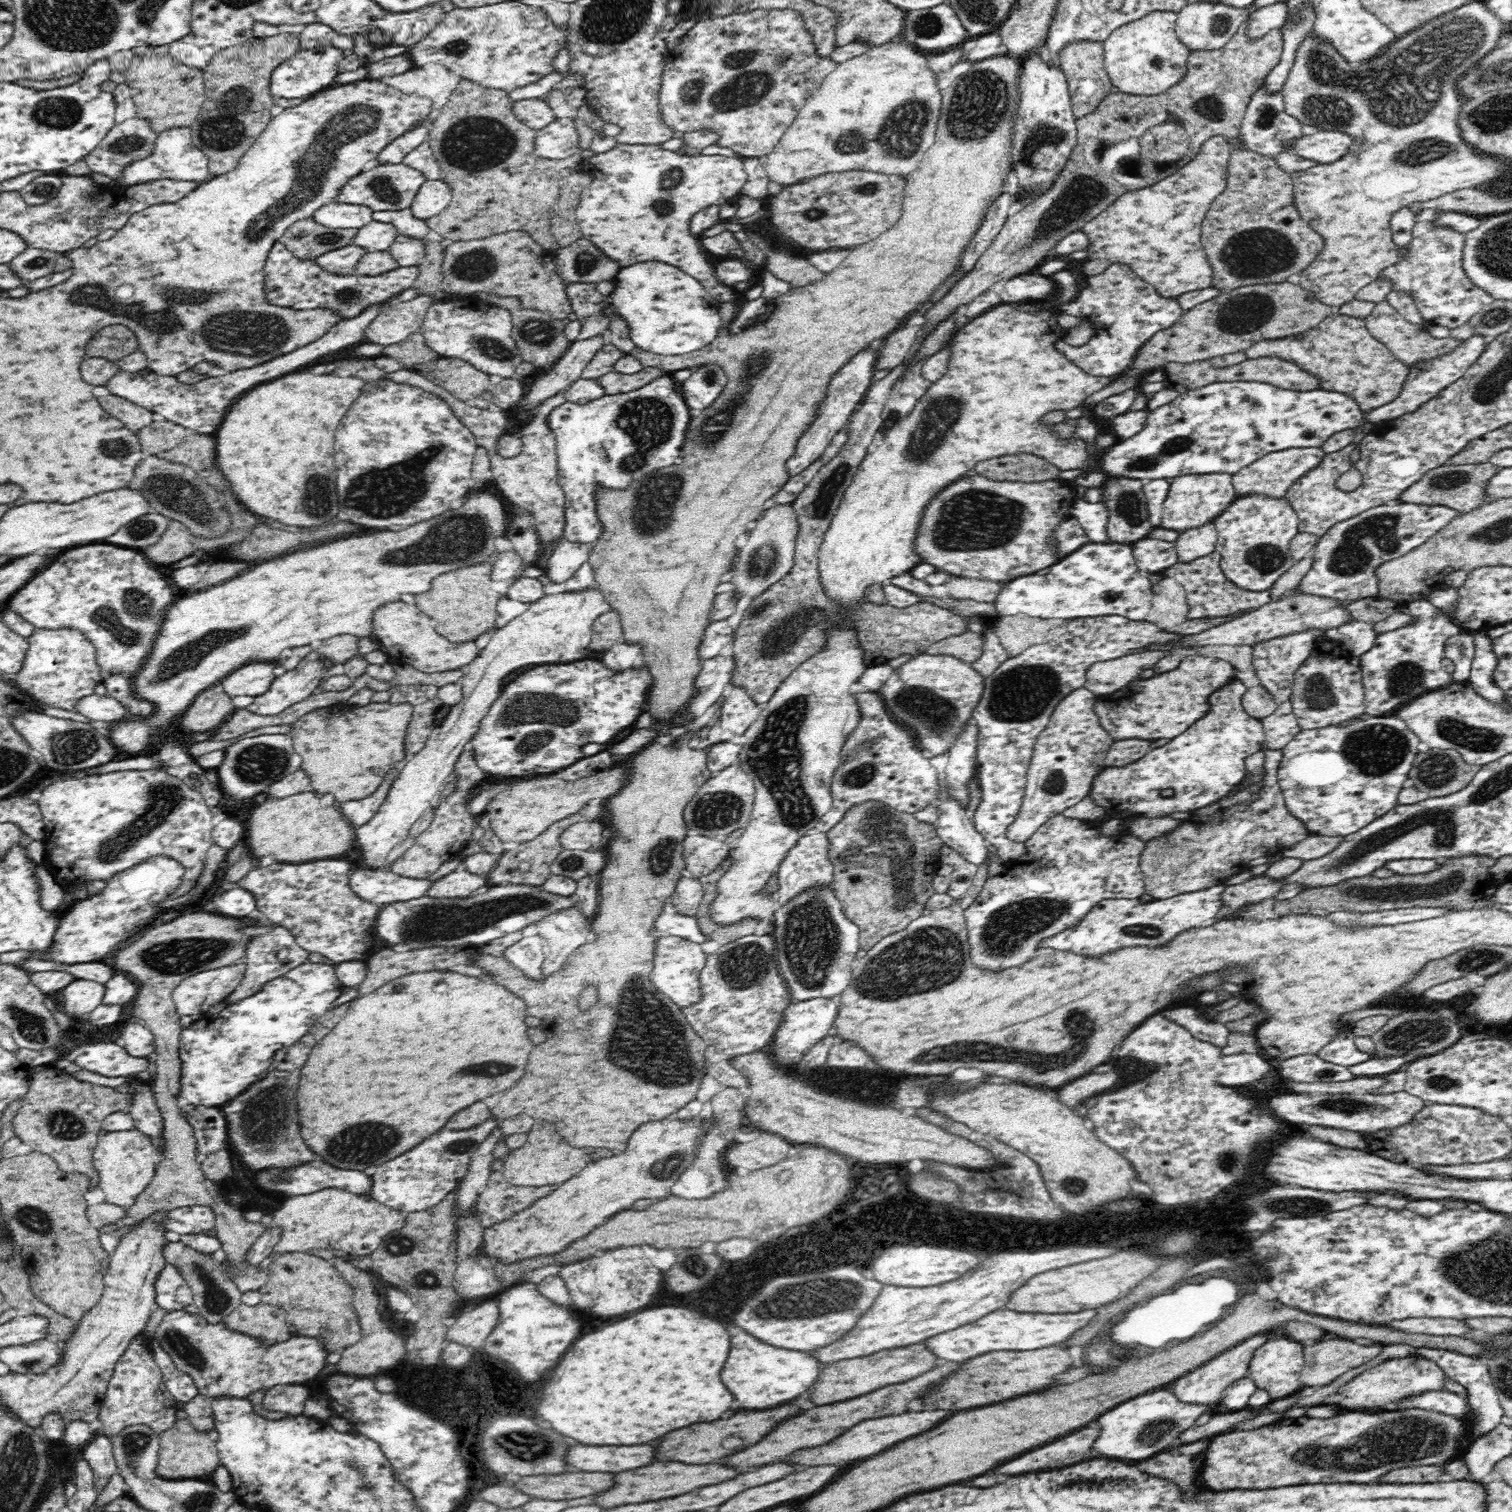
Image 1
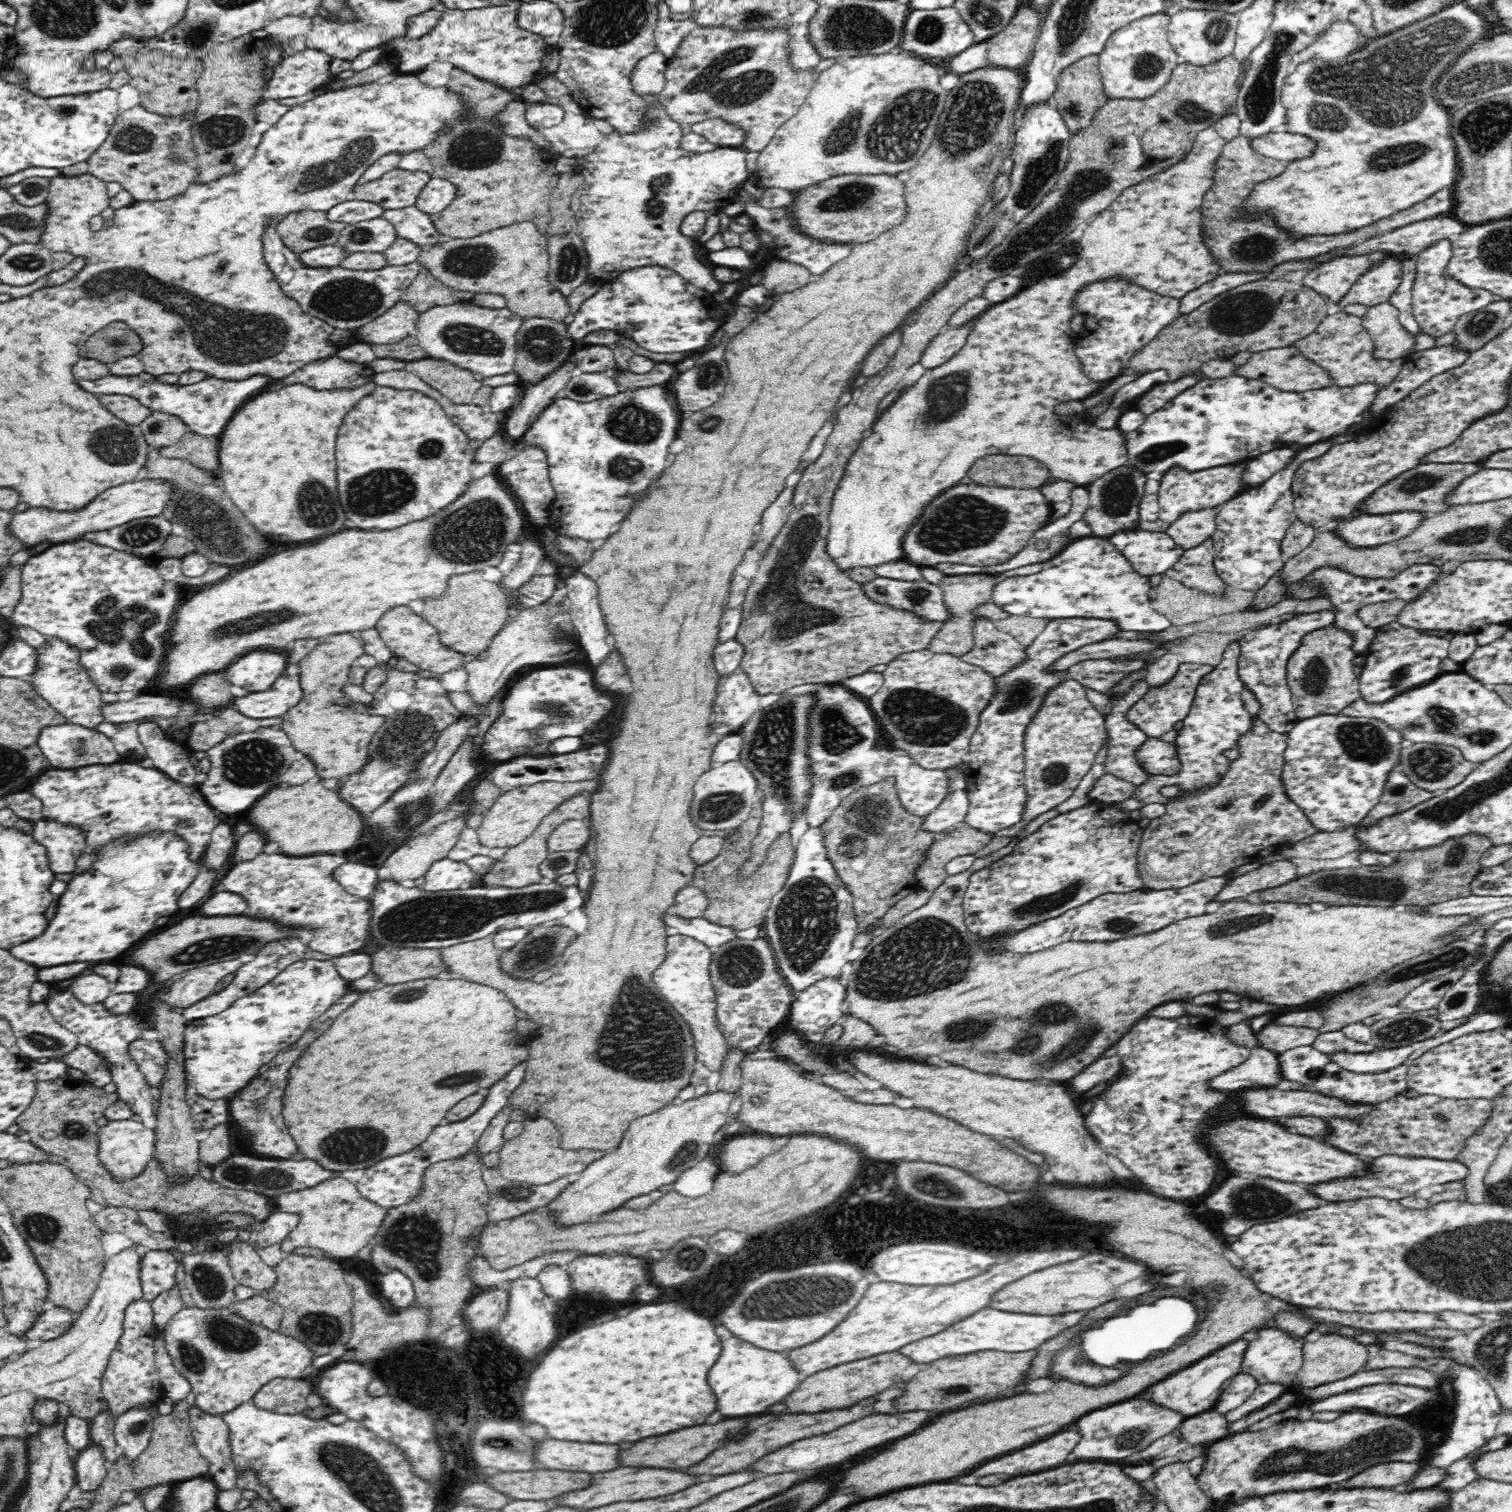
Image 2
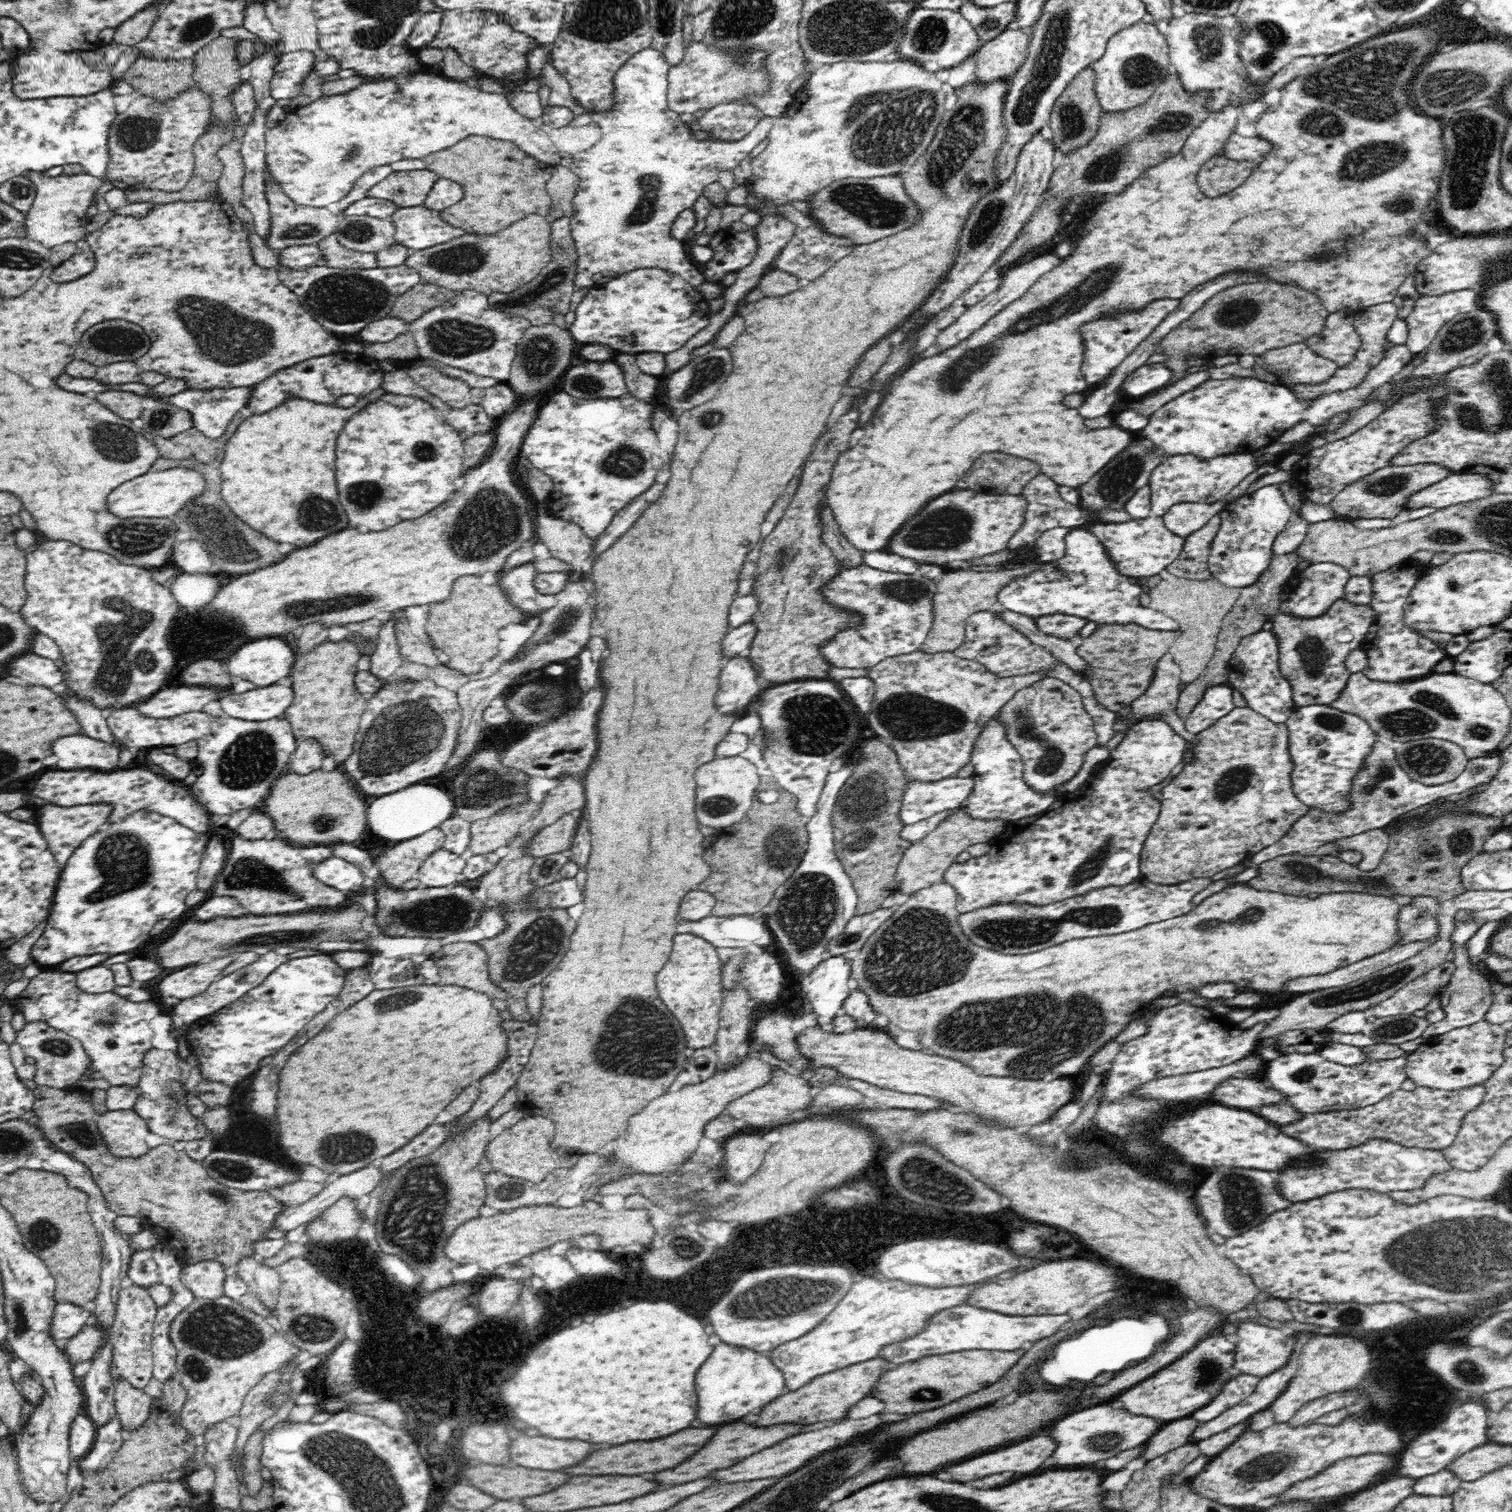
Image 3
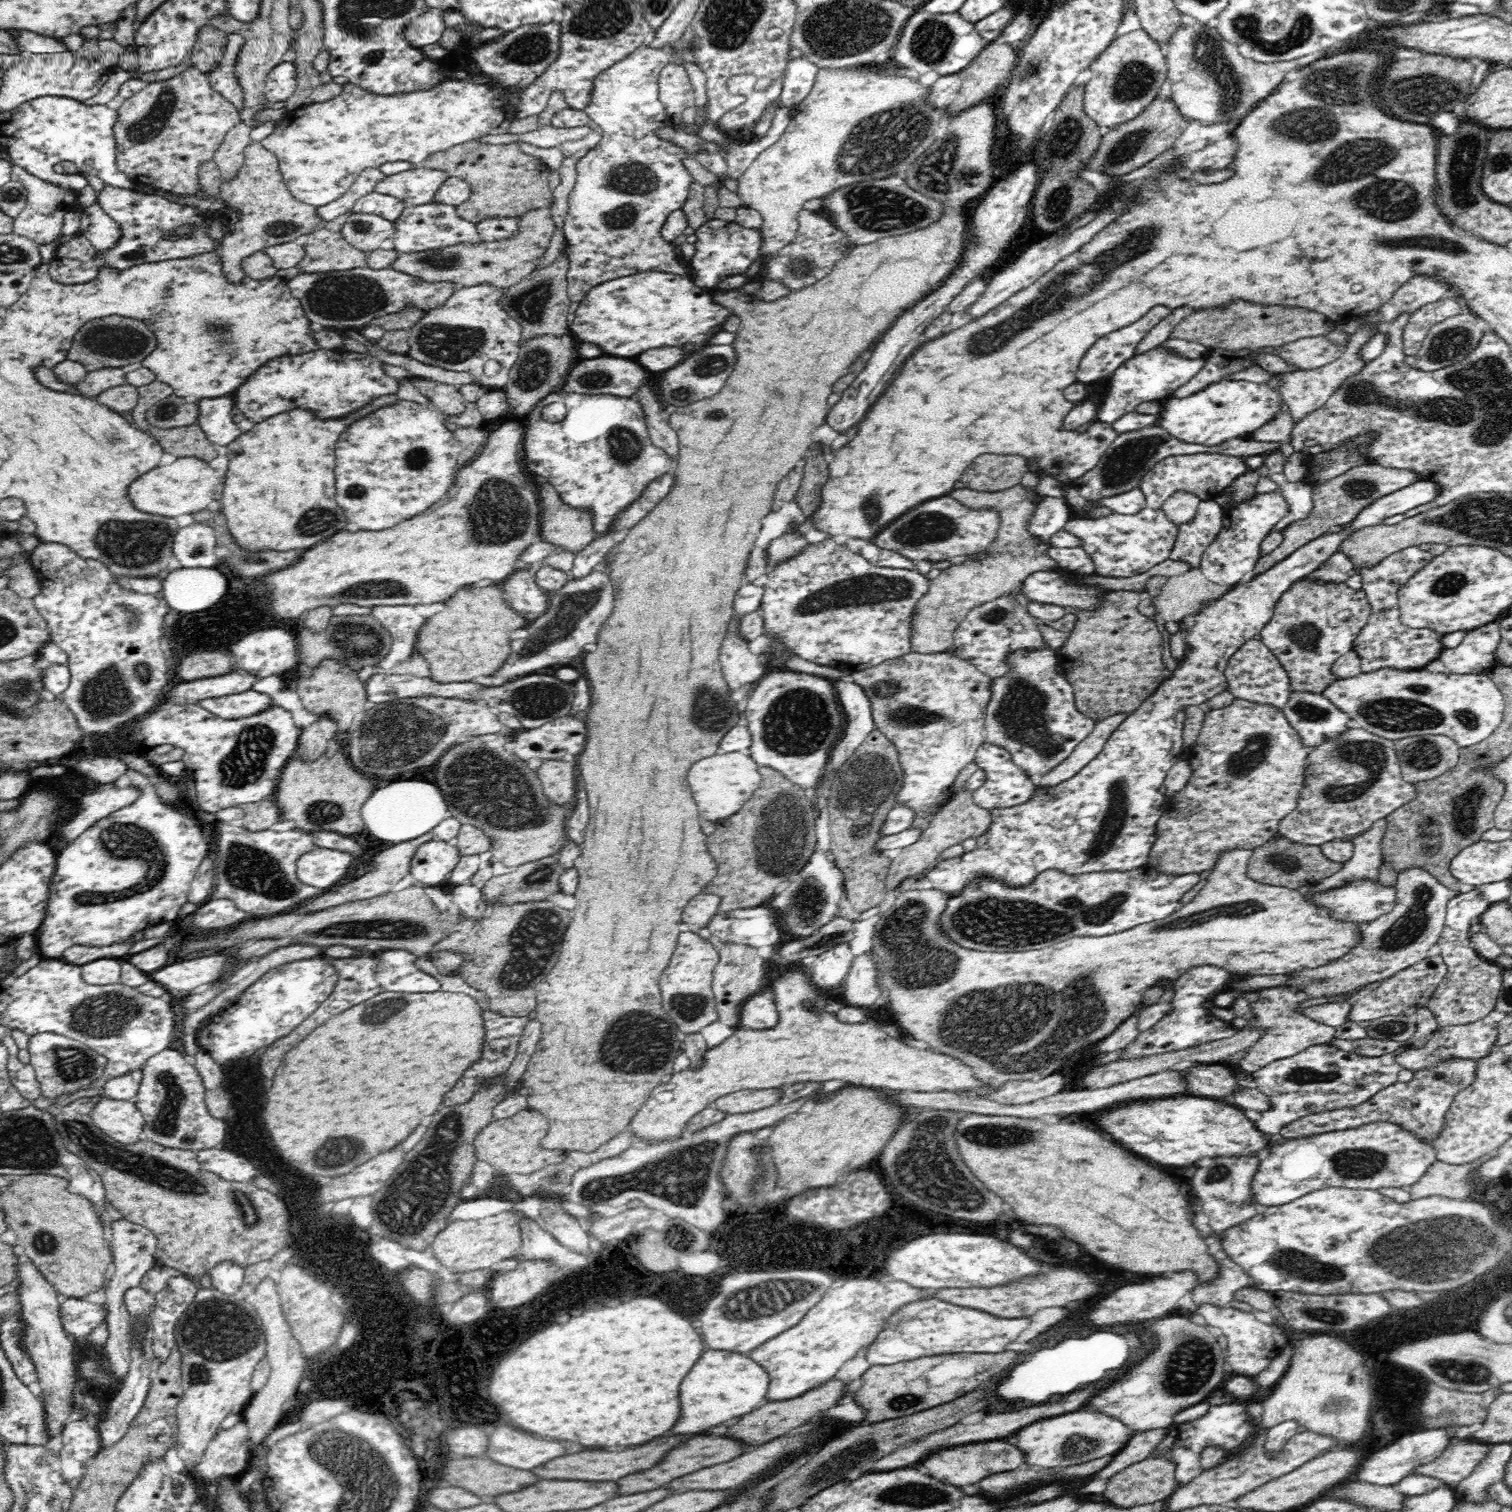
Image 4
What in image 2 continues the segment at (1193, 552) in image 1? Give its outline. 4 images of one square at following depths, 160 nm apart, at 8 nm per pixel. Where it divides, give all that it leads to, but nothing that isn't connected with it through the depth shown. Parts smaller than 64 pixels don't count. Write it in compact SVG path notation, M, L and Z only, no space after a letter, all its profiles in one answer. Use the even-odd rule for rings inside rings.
M1220 507L1187 512L1170 524L1167 534L1184 550L1190 550L1210 540L1216 530L1215 514Z

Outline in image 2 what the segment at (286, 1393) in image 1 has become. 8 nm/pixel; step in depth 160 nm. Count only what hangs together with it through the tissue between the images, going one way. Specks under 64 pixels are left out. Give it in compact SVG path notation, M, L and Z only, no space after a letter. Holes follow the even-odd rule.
M275 1378L265 1384L252 1398L262 1410L278 1414L300 1414L307 1409L306 1398L312 1386L303 1379Z

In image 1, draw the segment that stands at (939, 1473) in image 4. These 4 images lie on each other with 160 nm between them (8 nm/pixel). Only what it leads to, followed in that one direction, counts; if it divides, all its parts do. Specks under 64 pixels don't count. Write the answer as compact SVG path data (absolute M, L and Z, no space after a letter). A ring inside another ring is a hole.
M1084 1428L1058 1442L1052 1442L1048 1446L1042 1446L1038 1450L1032 1450L1032 1452L1020 1456L1020 1458L1000 1466L996 1472L1014 1476L1014 1474L1026 1474L1026 1472L1036 1472L1036 1470L1072 1466L1076 1462L1090 1458L1092 1446L1098 1436L1100 1436L1100 1428Z

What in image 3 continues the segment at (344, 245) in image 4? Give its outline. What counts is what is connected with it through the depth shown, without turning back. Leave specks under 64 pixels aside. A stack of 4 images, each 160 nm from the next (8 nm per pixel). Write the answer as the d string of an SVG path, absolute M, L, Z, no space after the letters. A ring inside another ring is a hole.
M335 233L318 242L322 257L326 258L329 267L337 269L371 269L378 268L376 253L350 250L340 245Z

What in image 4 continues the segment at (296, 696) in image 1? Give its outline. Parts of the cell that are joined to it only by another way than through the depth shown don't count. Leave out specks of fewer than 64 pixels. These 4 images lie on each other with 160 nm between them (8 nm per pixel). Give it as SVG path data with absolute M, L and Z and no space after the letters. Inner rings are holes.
M246 690L218 698L201 700L200 705L224 720L238 720L254 716L274 706L270 695Z

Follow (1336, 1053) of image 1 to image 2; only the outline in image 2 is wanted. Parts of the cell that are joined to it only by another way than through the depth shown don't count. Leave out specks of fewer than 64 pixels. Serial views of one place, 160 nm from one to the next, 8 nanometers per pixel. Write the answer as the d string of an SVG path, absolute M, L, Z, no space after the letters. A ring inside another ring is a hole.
M1335 1030L1320 1033L1316 1037L1313 1047L1325 1055L1332 1056L1341 1052L1354 1054L1369 1053L1376 1048L1376 1045L1372 1040L1369 1043L1352 1040L1344 1034L1343 1030Z

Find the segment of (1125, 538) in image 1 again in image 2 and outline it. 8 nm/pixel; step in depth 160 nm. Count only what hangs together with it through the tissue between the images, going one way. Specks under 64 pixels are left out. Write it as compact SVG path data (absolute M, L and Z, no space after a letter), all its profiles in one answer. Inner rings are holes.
M1124 464L1087 485L1086 488L1090 491L1090 508L1083 514L1083 519L1088 521L1094 536L1110 538L1120 532L1138 529L1141 520L1140 502L1144 498L1146 484L1147 476Z

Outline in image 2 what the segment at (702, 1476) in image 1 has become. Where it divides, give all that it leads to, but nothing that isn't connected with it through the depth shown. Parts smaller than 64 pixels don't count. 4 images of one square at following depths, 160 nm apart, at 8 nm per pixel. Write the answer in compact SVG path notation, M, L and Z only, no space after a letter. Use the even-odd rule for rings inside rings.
M618 1468L612 1472L604 1474L594 1474L592 1476L592 1486L584 1488L580 1492L570 1492L564 1495L561 1504L570 1508L588 1510L591 1508L600 1508L612 1502L620 1500L648 1500L656 1496L666 1496L680 1492L692 1484L698 1482L698 1476L680 1472L680 1470L666 1470L666 1468Z

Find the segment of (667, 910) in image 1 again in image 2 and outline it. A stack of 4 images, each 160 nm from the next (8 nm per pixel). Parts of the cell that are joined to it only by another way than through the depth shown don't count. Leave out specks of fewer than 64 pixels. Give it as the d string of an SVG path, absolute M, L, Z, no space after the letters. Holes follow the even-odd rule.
M672 912L672 916L666 914L662 920L666 924L666 936L689 936L710 948L719 947L737 938L734 929L718 926L702 916L682 918Z

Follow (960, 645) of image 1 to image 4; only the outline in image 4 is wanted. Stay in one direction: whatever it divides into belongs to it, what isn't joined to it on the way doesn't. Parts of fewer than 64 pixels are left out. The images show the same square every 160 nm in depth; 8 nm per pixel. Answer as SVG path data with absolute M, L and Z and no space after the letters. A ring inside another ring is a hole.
M1022 484L999 492L980 492L960 488L950 492L952 498L960 500L964 507L970 509L996 509L1002 520L996 542L986 550L992 555L982 561L974 560L956 564L944 569L941 574L930 581L927 594L916 604L913 616L912 652L924 654L948 652L954 644L955 630L968 614L982 604L996 598L1012 594L1022 588L1025 578L1034 572L1050 570L1057 566L1055 560L1046 555L1048 542L1040 542L1027 530L1028 516L1037 509L1037 498L1032 491L1027 491Z

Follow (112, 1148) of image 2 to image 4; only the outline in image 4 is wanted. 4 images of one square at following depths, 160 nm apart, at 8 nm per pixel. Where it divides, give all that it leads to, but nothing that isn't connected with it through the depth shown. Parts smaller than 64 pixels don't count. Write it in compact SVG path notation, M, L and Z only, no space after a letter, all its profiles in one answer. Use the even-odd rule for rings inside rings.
M102 1097L93 1105L92 1120L104 1134L123 1145L142 1140L144 1117L134 1101Z

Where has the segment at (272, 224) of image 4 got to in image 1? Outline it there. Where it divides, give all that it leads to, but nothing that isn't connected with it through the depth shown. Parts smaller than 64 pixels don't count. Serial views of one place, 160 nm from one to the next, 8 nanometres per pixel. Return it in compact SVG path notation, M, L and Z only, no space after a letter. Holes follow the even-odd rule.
M312 217L299 220L292 224L290 228L284 231L280 237L279 242L286 247L293 256L296 256L300 261L316 262L318 256L323 255L325 252L333 251L339 248L347 247L353 244L356 236L356 229L329 229L314 221Z

